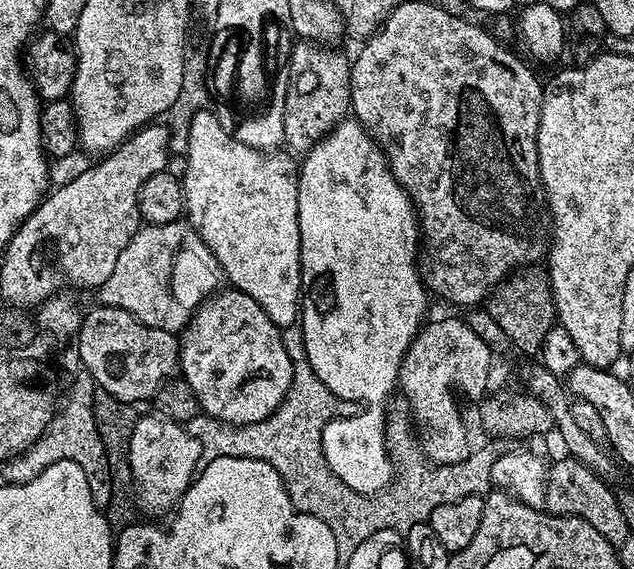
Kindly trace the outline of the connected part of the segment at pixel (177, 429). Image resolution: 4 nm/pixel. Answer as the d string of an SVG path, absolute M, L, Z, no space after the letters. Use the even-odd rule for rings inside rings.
M151 415L141 416L136 422L130 437L130 463L134 500L139 512L152 519L167 516L179 504L194 474L199 468L202 455L201 444L198 443L181 422L172 421L168 417Z

